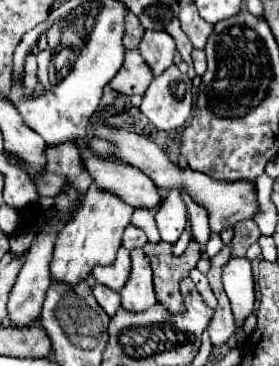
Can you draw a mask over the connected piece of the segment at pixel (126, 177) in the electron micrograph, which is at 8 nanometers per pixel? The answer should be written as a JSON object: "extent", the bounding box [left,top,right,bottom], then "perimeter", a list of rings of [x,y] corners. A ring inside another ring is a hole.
{"extent":[82,152,162,208],"perimeter":[[[84,152],[82,154],[82,164],[86,166],[86,170],[90,172],[92,176],[92,182],[100,188],[100,190],[110,190],[110,194],[122,198],[126,204],[134,206],[134,208],[156,208],[162,200],[158,188],[154,186],[154,182],[138,168],[130,166],[130,164],[124,164],[120,160],[114,160],[114,158],[100,158],[92,152]]]}

